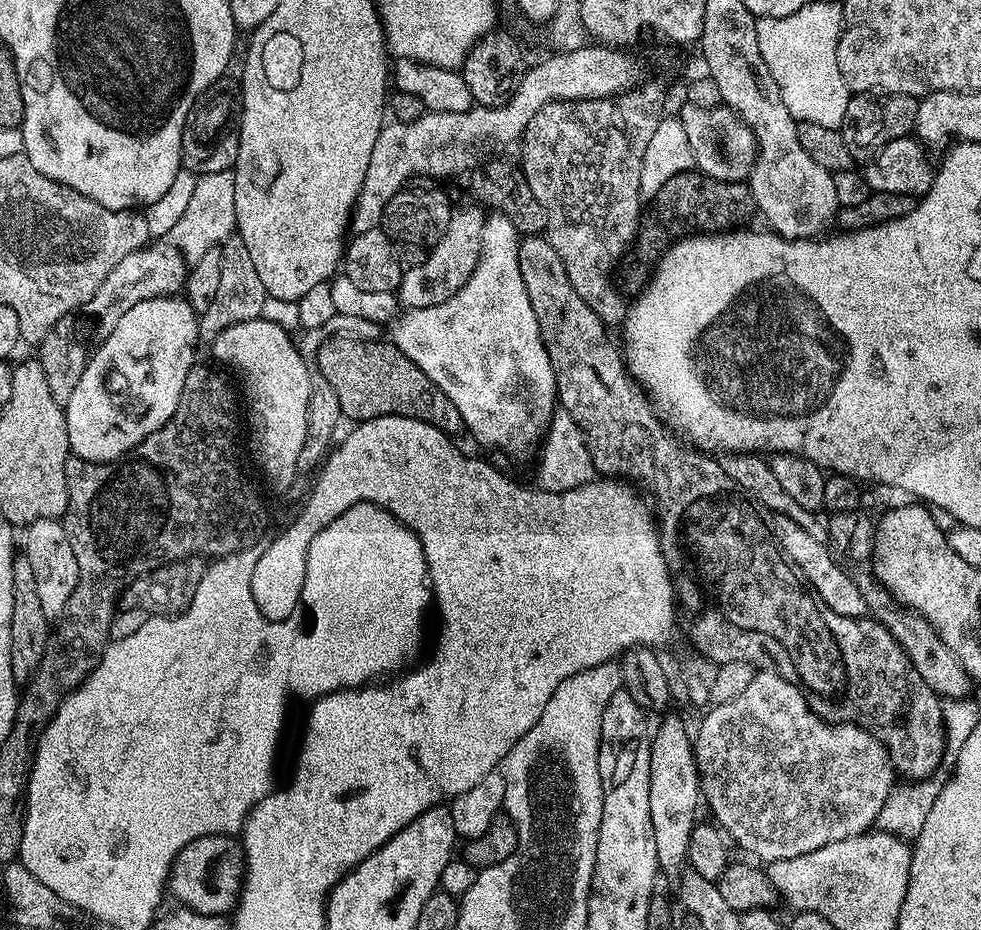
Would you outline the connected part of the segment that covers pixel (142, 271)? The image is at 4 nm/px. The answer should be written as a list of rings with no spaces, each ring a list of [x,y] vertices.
[[[145,246],[139,252],[126,254],[126,258],[122,258],[122,262],[118,262],[118,266],[114,266],[114,270],[110,270],[110,274],[106,274],[102,286],[98,286],[98,290],[94,290],[90,309],[92,308],[93,314],[96,315],[96,324],[100,327],[99,335],[101,337],[109,336],[114,330],[114,326],[118,326],[118,318],[122,318],[122,314],[126,314],[126,310],[138,306],[138,302],[167,296],[173,290],[185,287],[189,265],[184,257],[172,250],[159,252],[158,249],[152,247]]]

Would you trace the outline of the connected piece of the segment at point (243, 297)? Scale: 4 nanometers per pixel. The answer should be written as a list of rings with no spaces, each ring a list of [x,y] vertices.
[[[240,235],[227,236],[220,252],[221,274],[218,290],[210,308],[198,316],[198,336],[205,342],[216,340],[222,330],[230,330],[230,326],[238,326],[238,322],[261,319],[266,297],[262,278],[258,278],[258,270],[254,270],[254,262],[250,259],[250,250],[246,250],[246,242],[242,242]]]

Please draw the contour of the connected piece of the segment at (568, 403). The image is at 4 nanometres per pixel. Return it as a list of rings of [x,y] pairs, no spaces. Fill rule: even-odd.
[[[528,234],[521,239],[518,266],[522,270],[522,282],[526,286],[530,306],[534,306],[542,342],[554,370],[559,407],[584,435],[593,473],[604,478],[631,478],[637,485],[645,484],[652,488],[656,495],[654,516],[658,521],[660,549],[669,569],[678,574],[682,570],[682,554],[684,550],[690,550],[696,557],[696,563],[700,564],[702,574],[706,570],[714,586],[716,582],[724,584],[722,592],[705,594],[706,603],[722,606],[726,620],[762,630],[768,646],[776,644],[776,648],[788,656],[790,670],[794,670],[794,662],[796,668],[802,666],[796,685],[807,696],[808,705],[820,719],[827,720],[829,724],[854,724],[870,733],[880,741],[893,769],[899,775],[901,772],[905,781],[919,782],[935,777],[936,767],[943,762],[946,753],[944,707],[941,697],[926,686],[922,674],[918,674],[900,641],[895,640],[887,626],[875,618],[855,620],[834,614],[834,610],[822,602],[791,560],[779,561],[778,554],[767,542],[760,510],[748,496],[735,497],[734,492],[720,492],[720,496],[712,496],[712,500],[696,500],[696,504],[688,504],[688,500],[680,496],[684,488],[680,488],[680,484],[668,484],[668,480],[664,480],[664,472],[656,472],[656,468],[636,468],[637,461],[648,456],[644,448],[632,448],[632,444],[644,444],[644,436],[640,436],[640,412],[636,412],[636,404],[640,404],[636,394],[640,388],[626,375],[622,356],[612,356],[612,352],[604,348],[606,336],[600,336],[600,327],[605,323],[596,324],[598,314],[578,296],[557,251],[543,235]]]

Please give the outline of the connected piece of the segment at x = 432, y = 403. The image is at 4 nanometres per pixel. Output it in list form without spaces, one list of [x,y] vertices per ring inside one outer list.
[[[328,334],[320,341],[316,354],[318,370],[334,388],[342,417],[350,418],[352,422],[363,422],[383,416],[401,416],[426,422],[449,438],[456,438],[459,432],[463,433],[464,419],[462,414],[458,414],[454,402],[450,402],[450,398],[446,398],[446,394],[442,394],[442,390],[438,390],[438,386],[430,382],[430,378],[426,378],[426,374],[422,374],[422,370],[418,370],[418,366],[414,366],[414,362],[410,362],[410,358],[406,358],[406,354],[398,350],[395,344],[383,342],[384,340],[380,338],[359,340],[351,334]]]

